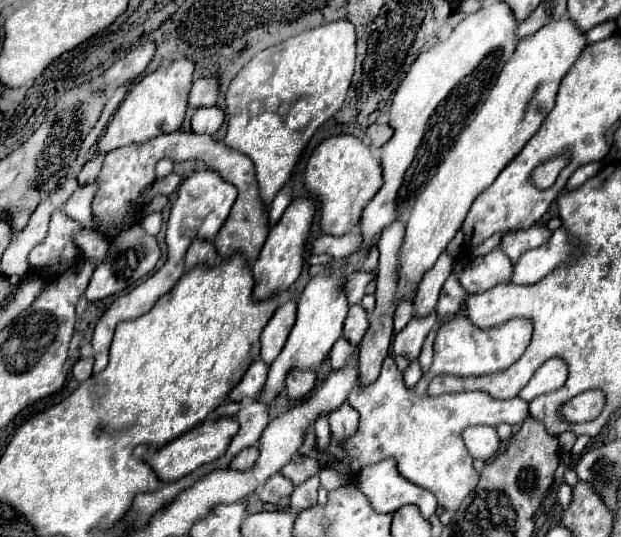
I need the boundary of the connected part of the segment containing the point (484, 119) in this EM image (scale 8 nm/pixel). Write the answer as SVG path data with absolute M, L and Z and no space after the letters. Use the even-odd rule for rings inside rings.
M570 19L552 21L538 33L518 41L512 59L504 65L496 85L478 109L474 121L460 133L454 149L442 161L438 173L428 181L426 189L414 203L400 251L398 301L410 299L408 293L418 287L422 275L436 263L454 233L462 227L462 221L474 199L482 193L482 189L494 183L498 173L540 129L542 121L554 107L562 77L574 65L584 47L584 33L578 31Z

